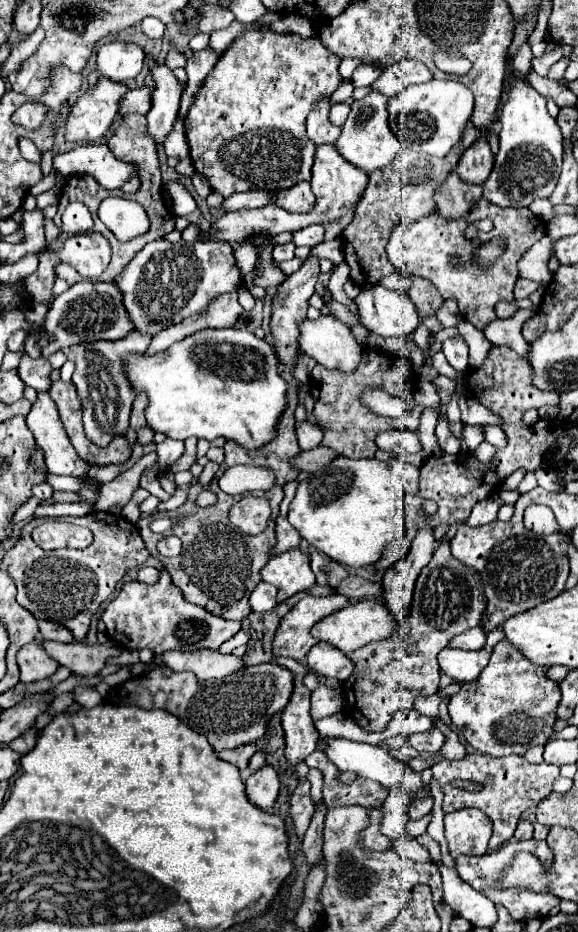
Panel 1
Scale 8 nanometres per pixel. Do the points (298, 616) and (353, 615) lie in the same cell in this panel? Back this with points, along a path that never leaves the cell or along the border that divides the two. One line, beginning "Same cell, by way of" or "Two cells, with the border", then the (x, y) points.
Two cells, with the border (317, 641), (310, 634), (312, 626), (326, 618), (326, 616), (337, 612), (340, 608), (348, 607), (351, 604)

